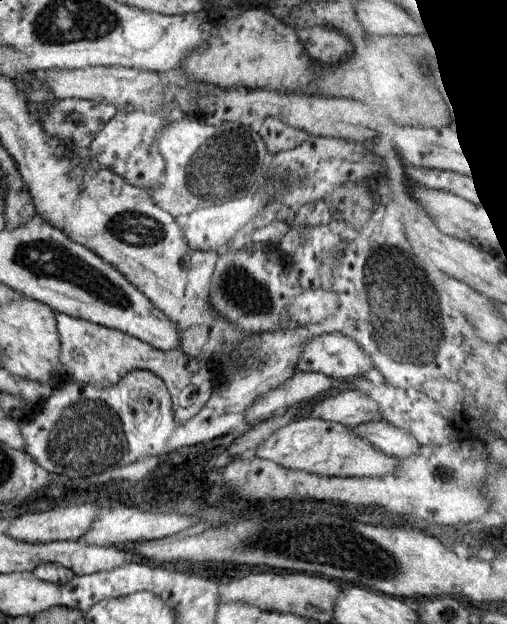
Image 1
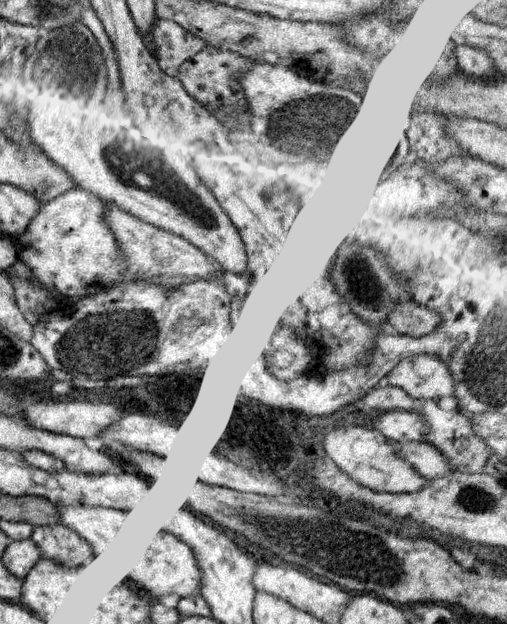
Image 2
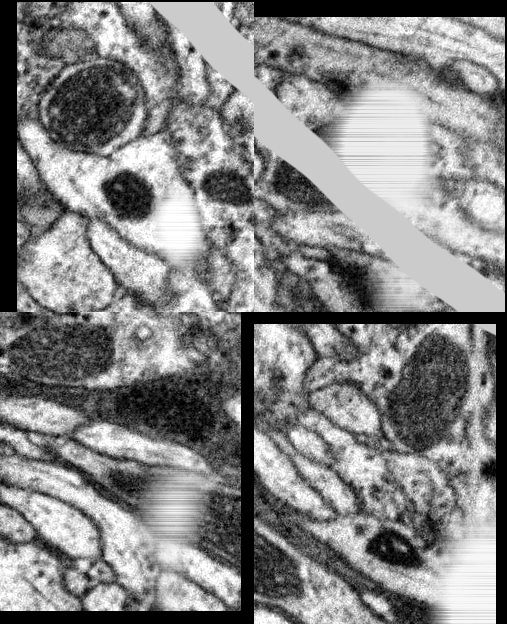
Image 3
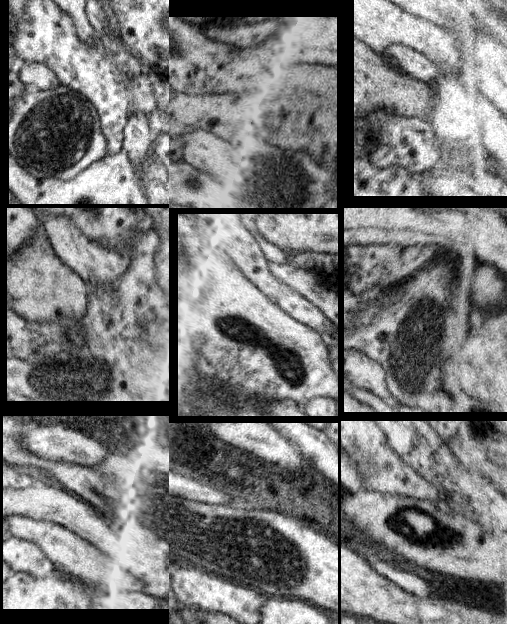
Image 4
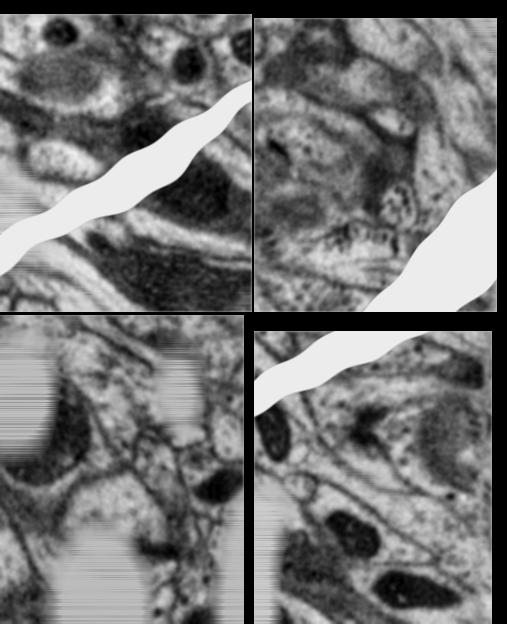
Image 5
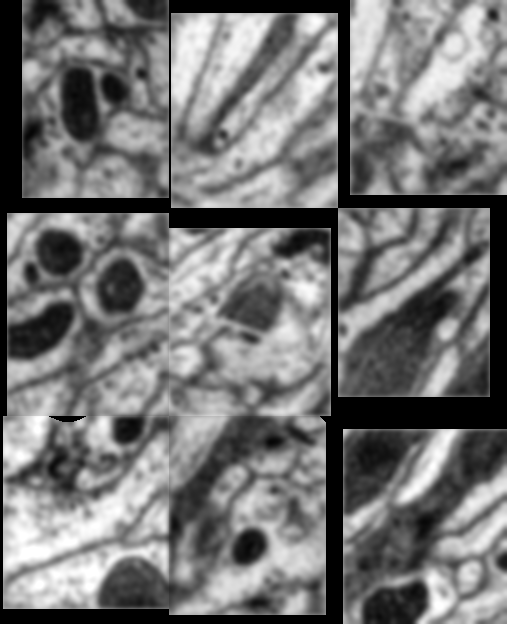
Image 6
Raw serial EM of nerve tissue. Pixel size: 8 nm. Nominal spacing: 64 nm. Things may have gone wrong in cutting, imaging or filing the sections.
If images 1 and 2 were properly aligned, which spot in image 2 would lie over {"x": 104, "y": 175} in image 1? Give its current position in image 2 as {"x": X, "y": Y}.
{"x": 187, "y": 98}

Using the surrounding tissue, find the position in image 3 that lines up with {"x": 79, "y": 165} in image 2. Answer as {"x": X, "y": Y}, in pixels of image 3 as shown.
{"x": 77, "y": 195}

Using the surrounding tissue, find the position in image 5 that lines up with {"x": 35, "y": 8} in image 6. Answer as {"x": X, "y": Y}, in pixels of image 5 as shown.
{"x": 151, "y": 557}

